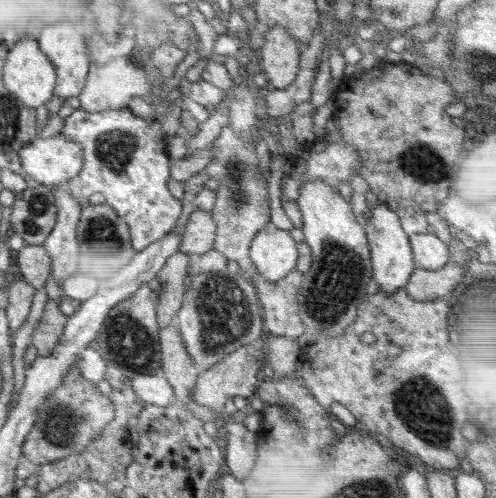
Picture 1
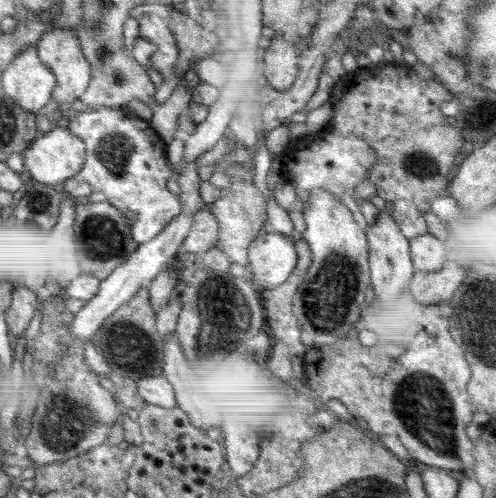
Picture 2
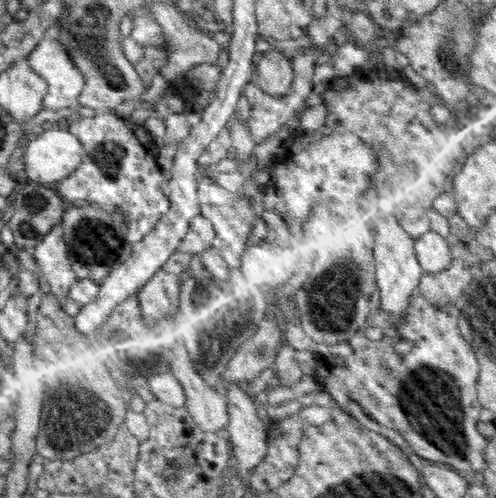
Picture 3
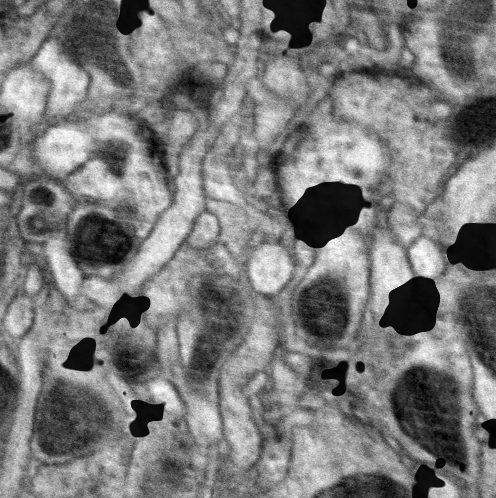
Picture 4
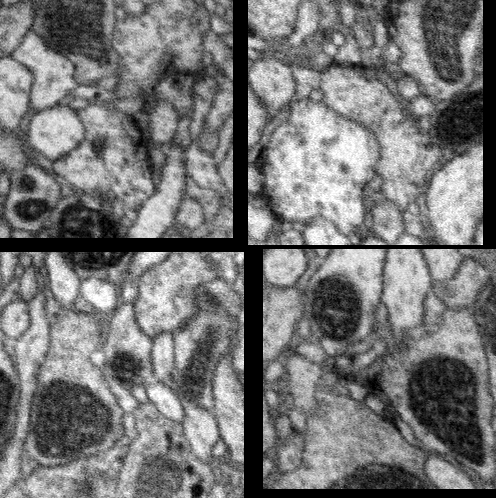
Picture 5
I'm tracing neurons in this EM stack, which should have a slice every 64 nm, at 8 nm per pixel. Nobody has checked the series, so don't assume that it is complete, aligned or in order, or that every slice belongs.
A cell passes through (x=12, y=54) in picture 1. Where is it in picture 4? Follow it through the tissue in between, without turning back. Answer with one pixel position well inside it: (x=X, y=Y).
(x=24, y=94)

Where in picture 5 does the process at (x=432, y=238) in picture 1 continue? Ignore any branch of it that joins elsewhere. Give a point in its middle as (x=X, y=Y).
(x=441, y=255)

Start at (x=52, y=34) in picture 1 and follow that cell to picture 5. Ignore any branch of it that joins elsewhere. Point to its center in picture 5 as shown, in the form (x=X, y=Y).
(x=53, y=79)

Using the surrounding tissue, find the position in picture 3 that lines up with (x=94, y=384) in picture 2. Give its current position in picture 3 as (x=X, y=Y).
(x=100, y=379)

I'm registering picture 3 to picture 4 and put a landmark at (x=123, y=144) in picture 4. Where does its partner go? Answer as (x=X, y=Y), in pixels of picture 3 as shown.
(x=117, y=148)

